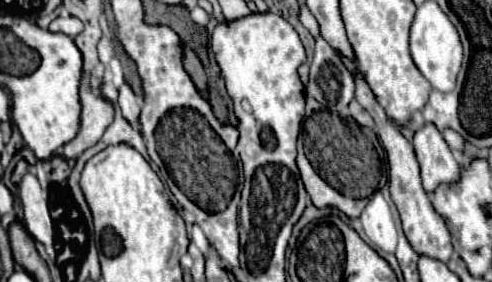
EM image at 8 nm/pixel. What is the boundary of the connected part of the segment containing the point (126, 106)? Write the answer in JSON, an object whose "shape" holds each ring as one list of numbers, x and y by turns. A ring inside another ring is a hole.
{"shape":[[122,83,118,89,118,105,122,109,122,115,130,121,136,123,138,121,138,113,140,113,140,99,134,95,134,91,130,89,128,83]]}

